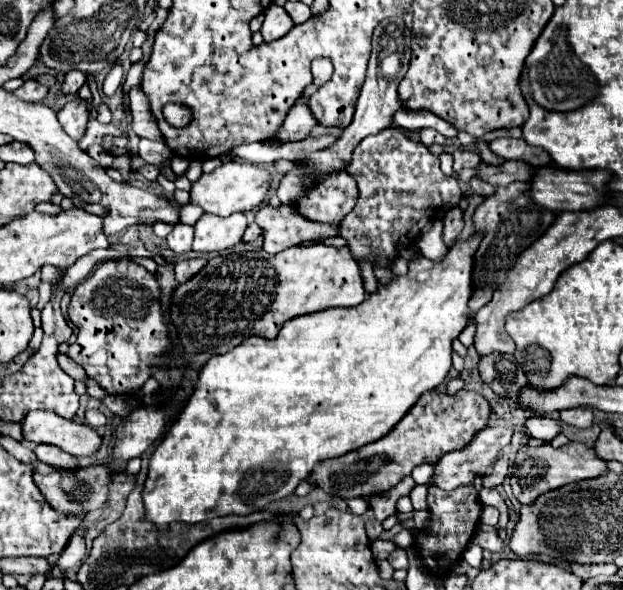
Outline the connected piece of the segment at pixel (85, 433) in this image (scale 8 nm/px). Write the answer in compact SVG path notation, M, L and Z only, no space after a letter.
M32 411L32 415L22 421L22 435L34 443L56 445L76 457L94 455L102 445L102 437L90 425L58 419L58 415L50 415L50 411Z

